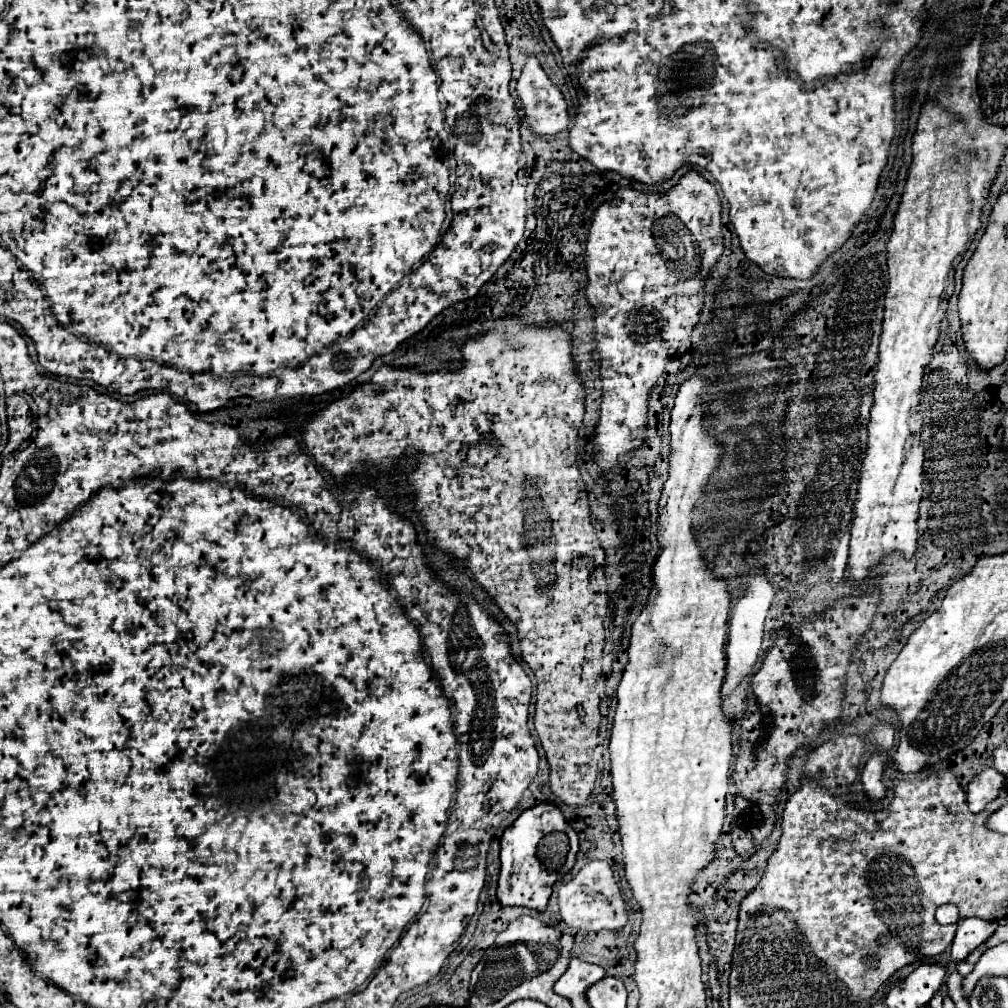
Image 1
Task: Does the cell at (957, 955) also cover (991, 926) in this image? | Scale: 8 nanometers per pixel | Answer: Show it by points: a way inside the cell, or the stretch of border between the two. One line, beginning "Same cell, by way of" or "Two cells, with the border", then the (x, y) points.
Same cell, by way of (960, 944), (969, 940)

